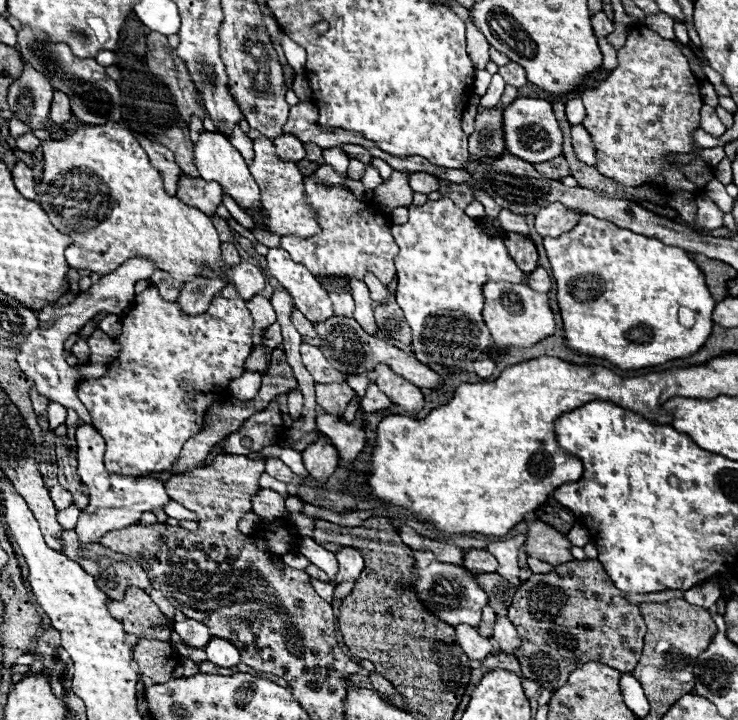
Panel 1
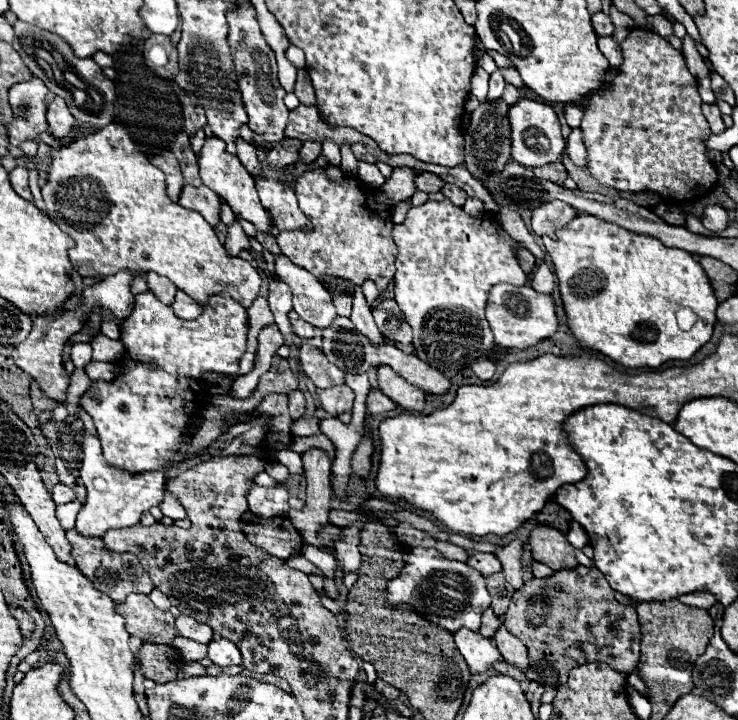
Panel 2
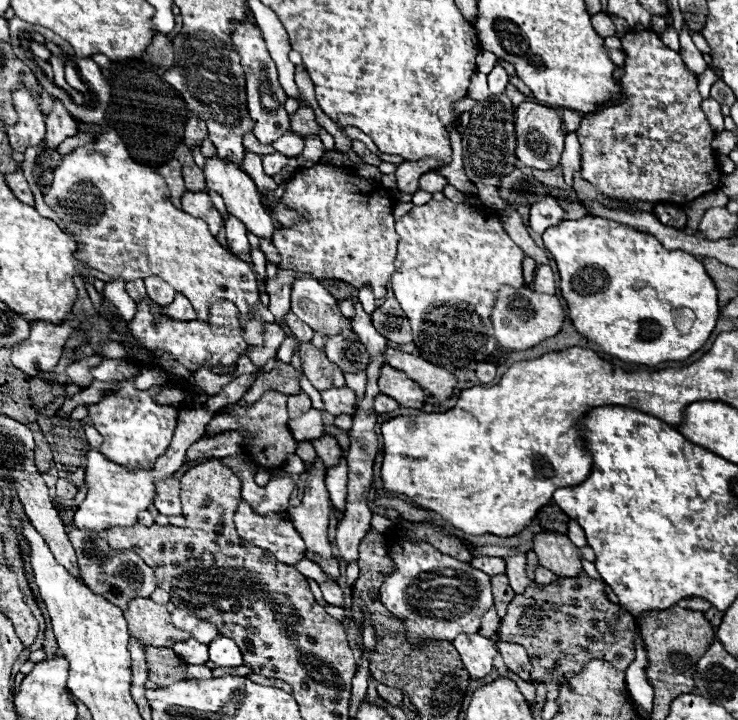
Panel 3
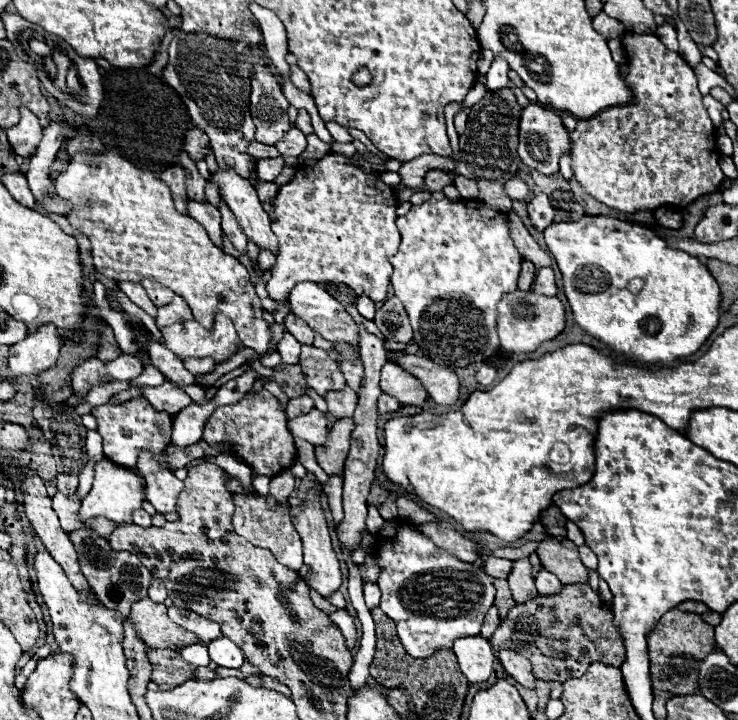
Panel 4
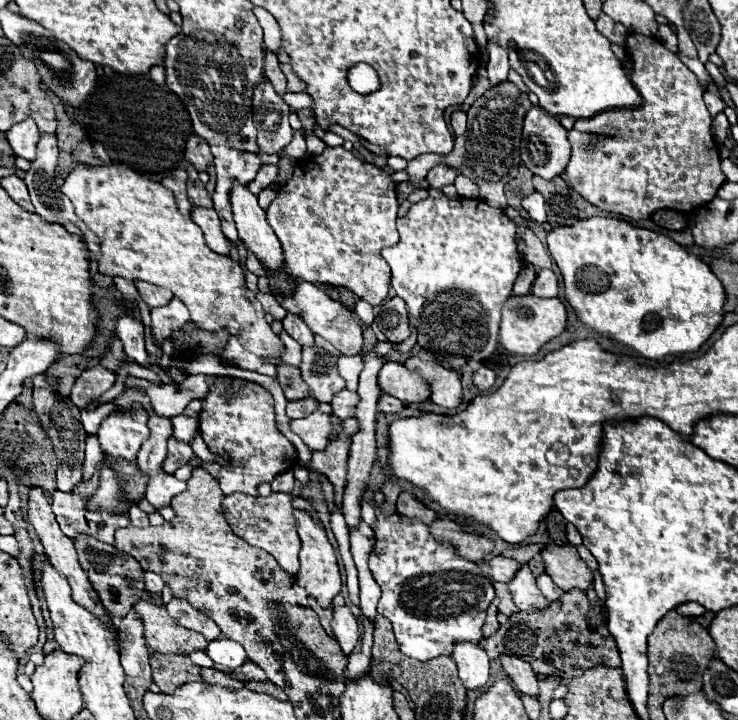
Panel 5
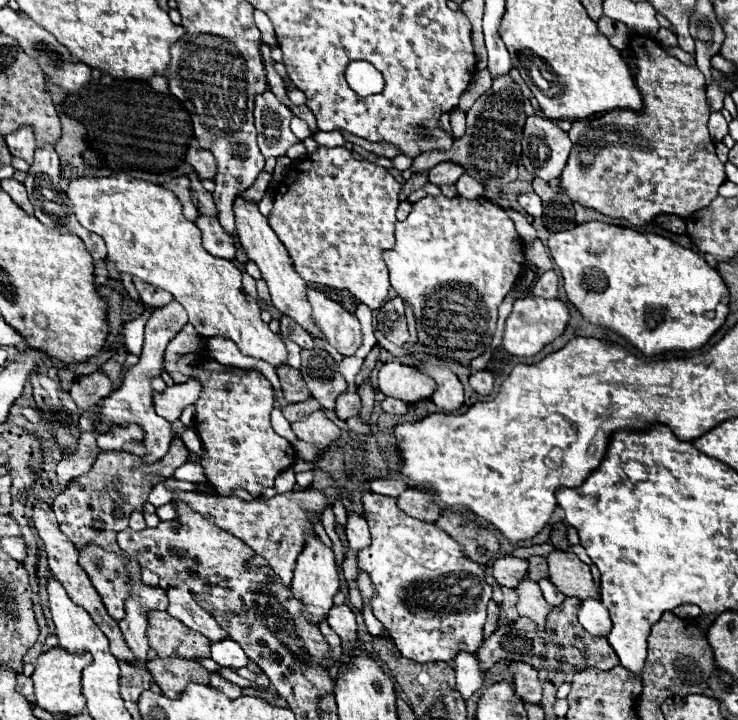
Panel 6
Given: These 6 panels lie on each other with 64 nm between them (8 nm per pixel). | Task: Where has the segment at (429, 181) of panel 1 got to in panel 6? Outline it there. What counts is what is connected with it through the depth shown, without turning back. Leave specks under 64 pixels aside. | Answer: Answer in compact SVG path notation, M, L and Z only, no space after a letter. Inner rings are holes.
M440 162L438 166L434 166L428 174L430 182L436 184L436 186L442 186L442 184L454 184L454 180L458 180L458 176L464 174L464 168L456 162Z

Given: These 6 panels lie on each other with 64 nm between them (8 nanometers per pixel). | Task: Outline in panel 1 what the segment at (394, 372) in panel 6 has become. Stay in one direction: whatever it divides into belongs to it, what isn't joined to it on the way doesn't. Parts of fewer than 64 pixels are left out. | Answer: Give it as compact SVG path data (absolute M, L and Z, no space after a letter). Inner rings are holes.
M378 364L374 372L378 374L376 386L394 404L398 404L398 406L402 406L406 410L422 410L422 406L424 406L424 394L420 392L418 386L414 386L408 380L404 380L402 376L394 374L390 368L386 368L386 364Z

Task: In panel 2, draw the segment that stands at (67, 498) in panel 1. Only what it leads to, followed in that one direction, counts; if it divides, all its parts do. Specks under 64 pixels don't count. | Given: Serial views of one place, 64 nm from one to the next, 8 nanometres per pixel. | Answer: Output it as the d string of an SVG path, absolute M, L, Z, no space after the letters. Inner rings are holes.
M56 484L54 490L52 490L52 498L56 504L66 504L66 502L72 502L76 500L76 494L72 488L68 488L66 484Z

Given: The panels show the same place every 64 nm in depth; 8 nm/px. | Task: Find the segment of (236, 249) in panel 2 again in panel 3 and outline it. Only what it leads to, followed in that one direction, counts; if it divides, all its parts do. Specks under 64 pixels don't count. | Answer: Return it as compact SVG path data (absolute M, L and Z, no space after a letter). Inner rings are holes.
M228 216L224 220L224 228L226 228L226 238L228 238L228 244L230 244L230 252L234 252L234 254L250 252L250 244L248 244L248 238L246 238L246 228L238 218Z

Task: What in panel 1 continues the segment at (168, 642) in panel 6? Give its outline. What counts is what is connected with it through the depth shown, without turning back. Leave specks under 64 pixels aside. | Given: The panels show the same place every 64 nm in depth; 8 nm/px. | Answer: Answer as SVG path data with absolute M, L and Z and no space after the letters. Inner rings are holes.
M128 588L124 600L110 600L108 610L124 624L128 634L162 642L170 640L174 622L164 616L150 596L140 588Z

